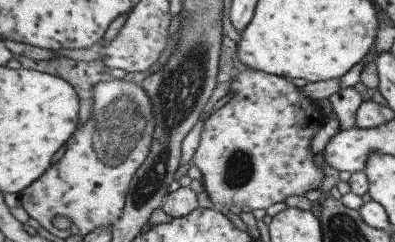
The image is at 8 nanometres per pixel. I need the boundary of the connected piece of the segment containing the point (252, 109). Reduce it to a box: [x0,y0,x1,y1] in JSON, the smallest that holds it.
[192,68,326,211]

